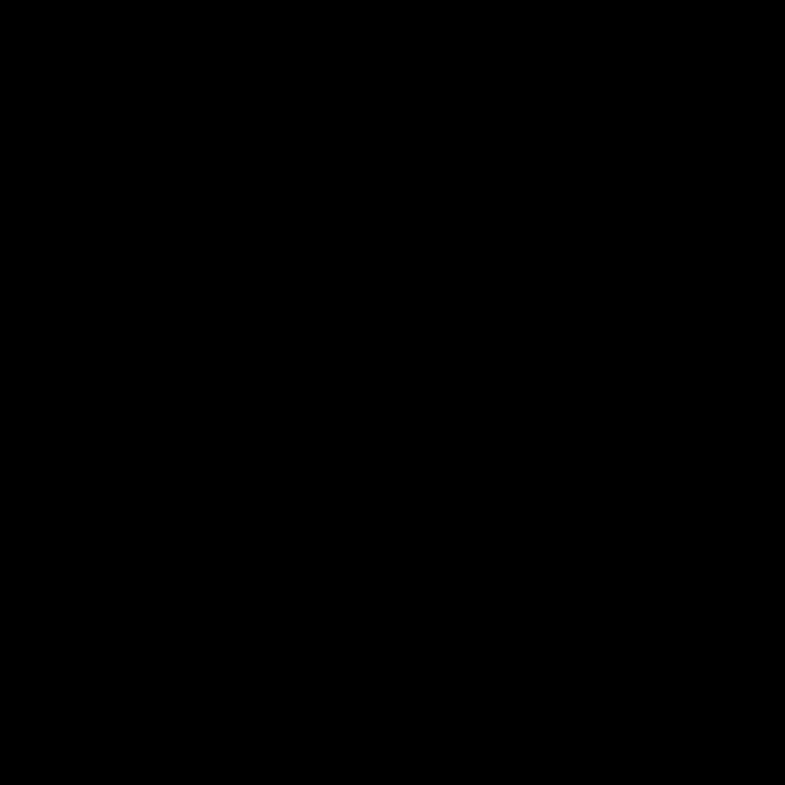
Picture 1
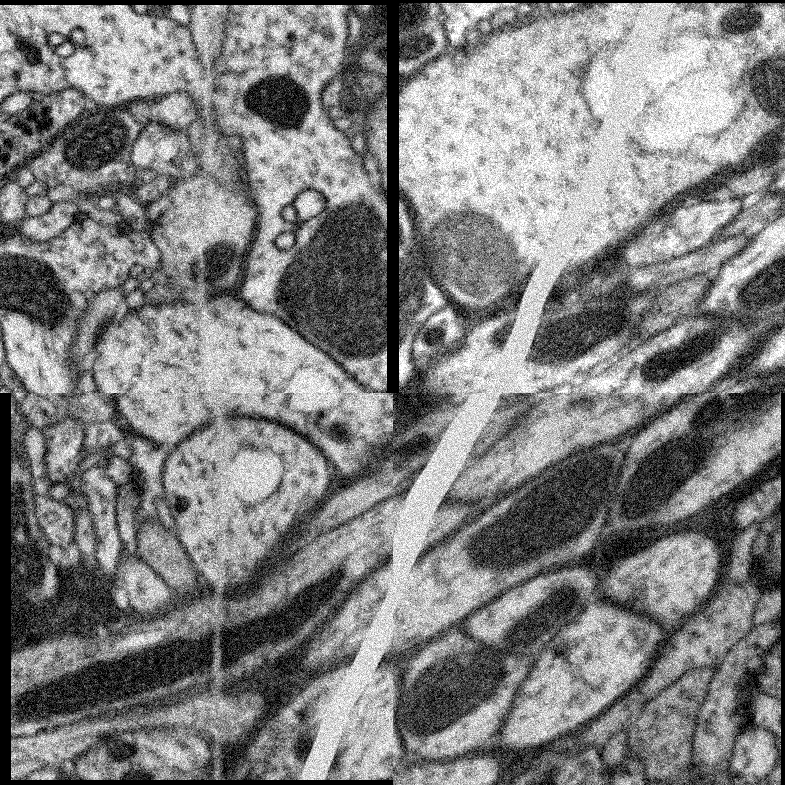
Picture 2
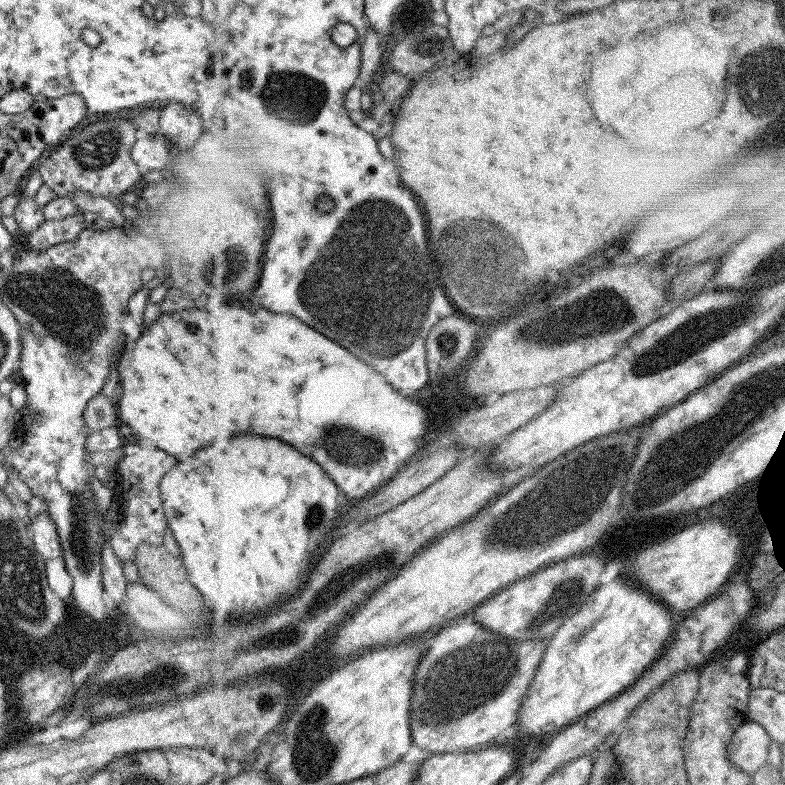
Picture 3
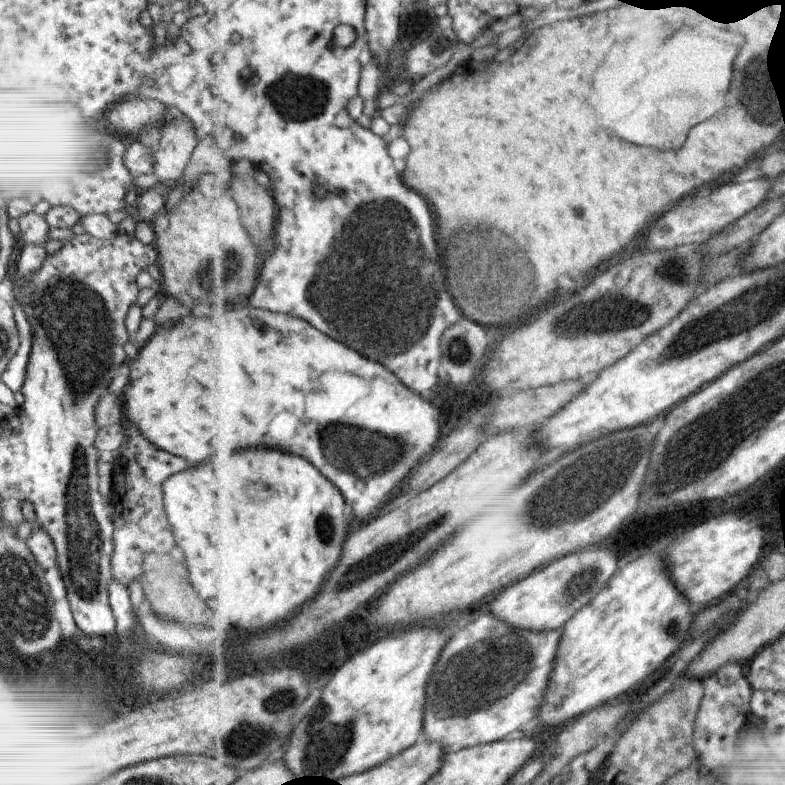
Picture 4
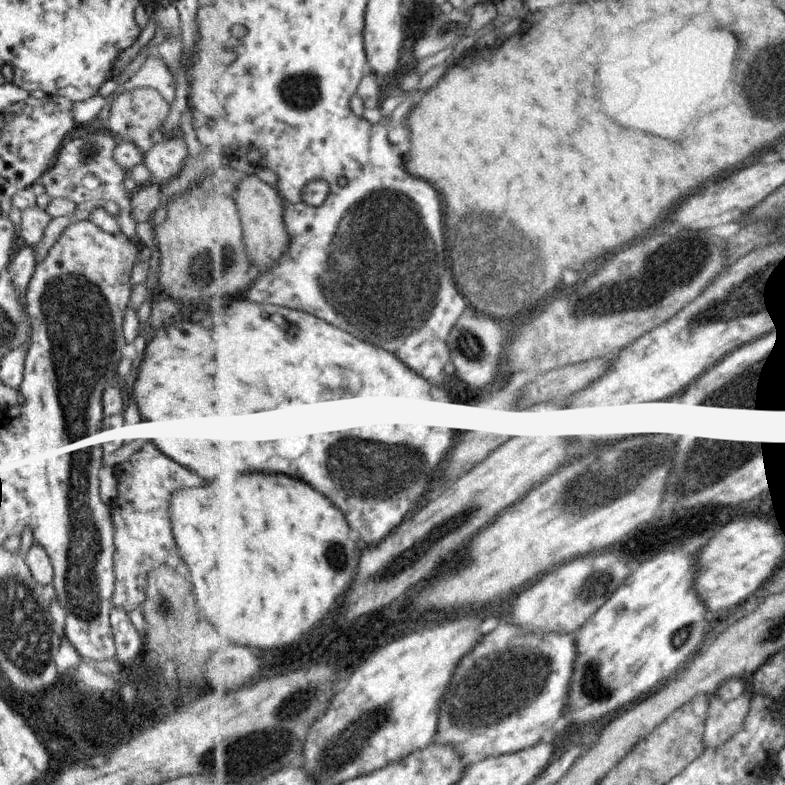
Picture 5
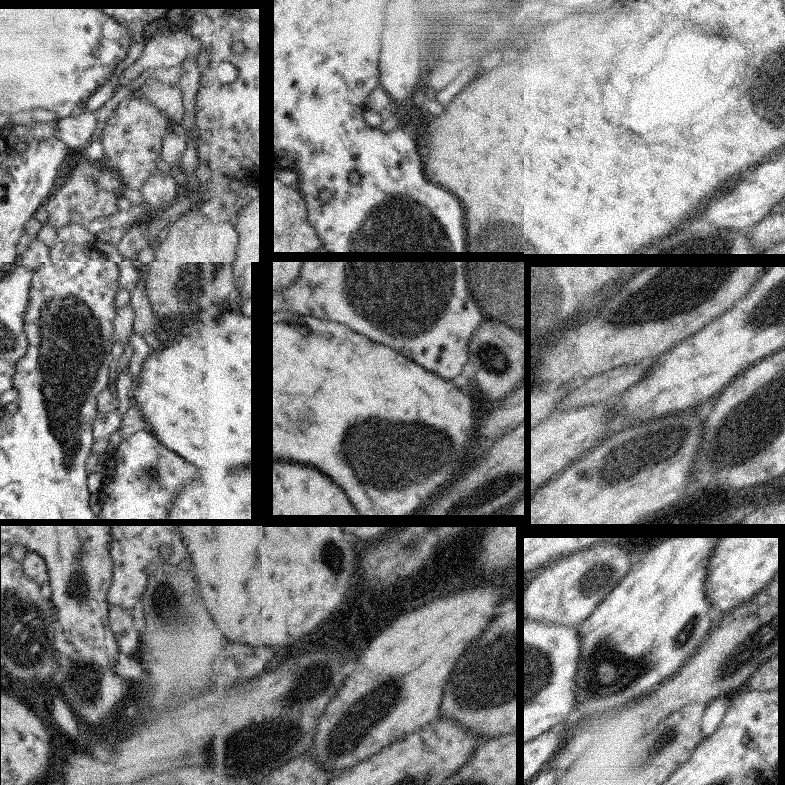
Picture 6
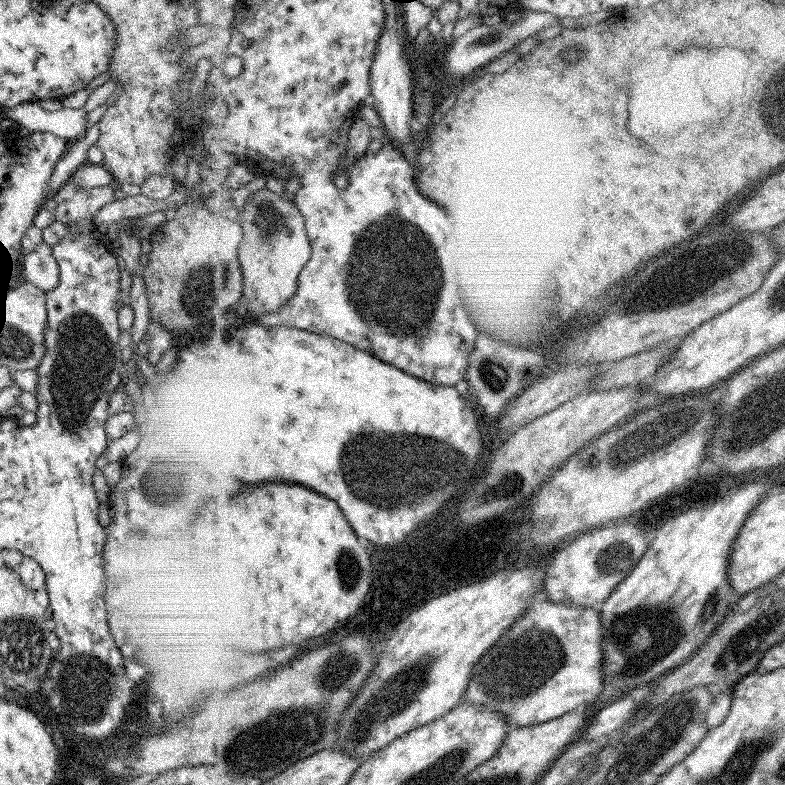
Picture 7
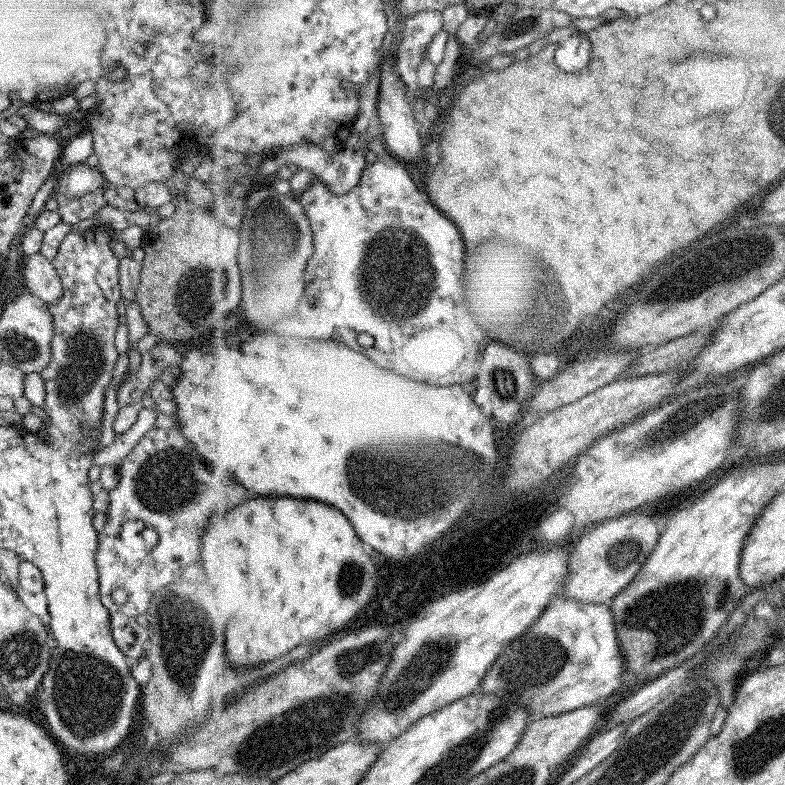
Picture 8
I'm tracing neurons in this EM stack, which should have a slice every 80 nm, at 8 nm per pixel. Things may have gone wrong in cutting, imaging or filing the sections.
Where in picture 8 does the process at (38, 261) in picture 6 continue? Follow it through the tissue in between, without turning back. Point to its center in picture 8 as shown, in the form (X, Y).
(38, 274)

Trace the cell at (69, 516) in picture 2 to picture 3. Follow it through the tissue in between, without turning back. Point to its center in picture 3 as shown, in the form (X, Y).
(43, 533)

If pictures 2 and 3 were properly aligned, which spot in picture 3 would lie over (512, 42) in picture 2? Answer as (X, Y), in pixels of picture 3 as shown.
(514, 43)

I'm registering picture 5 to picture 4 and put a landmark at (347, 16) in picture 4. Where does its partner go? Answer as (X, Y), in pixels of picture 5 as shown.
(346, 5)

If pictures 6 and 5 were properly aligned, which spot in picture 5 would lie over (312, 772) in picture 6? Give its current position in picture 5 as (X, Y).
(321, 777)

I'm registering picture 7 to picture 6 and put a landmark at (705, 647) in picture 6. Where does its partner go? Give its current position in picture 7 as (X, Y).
(713, 633)

